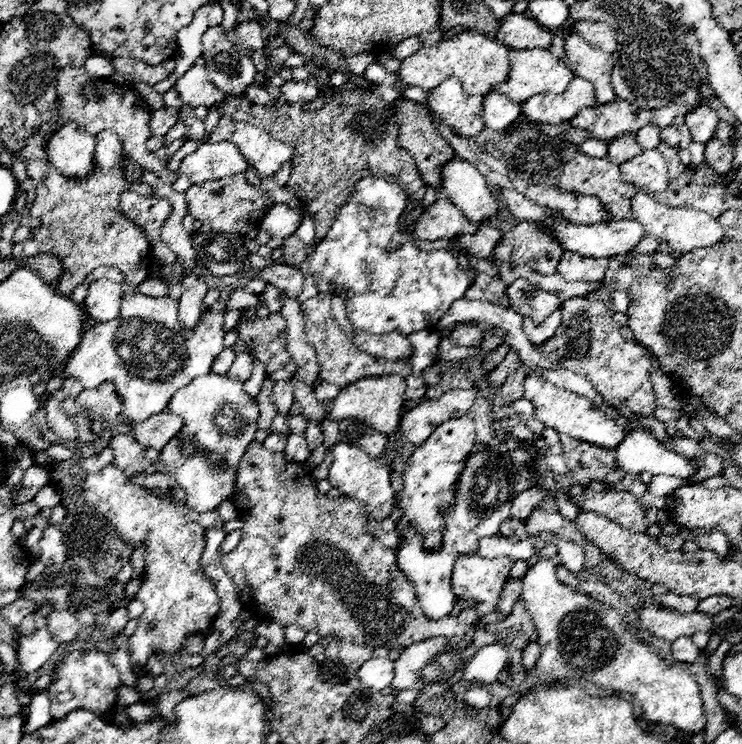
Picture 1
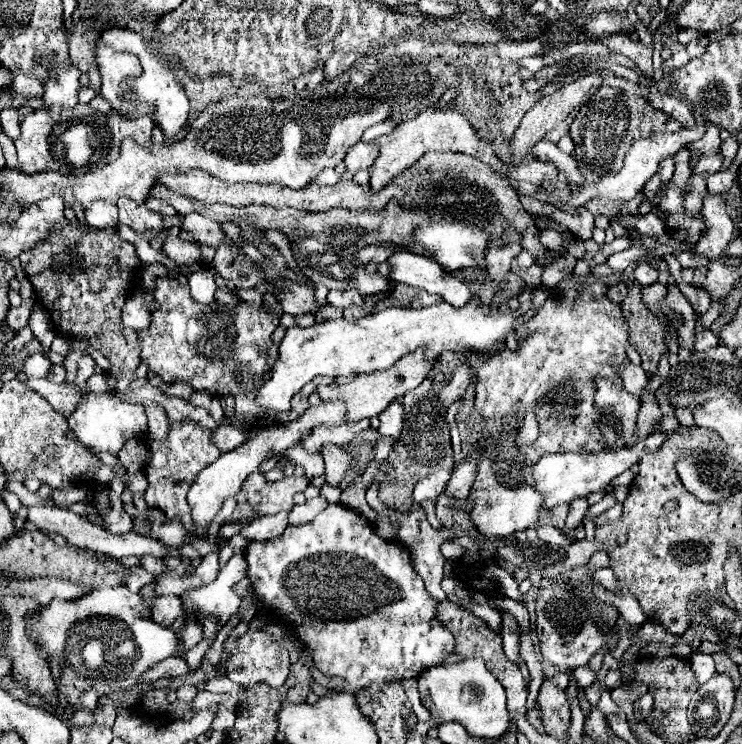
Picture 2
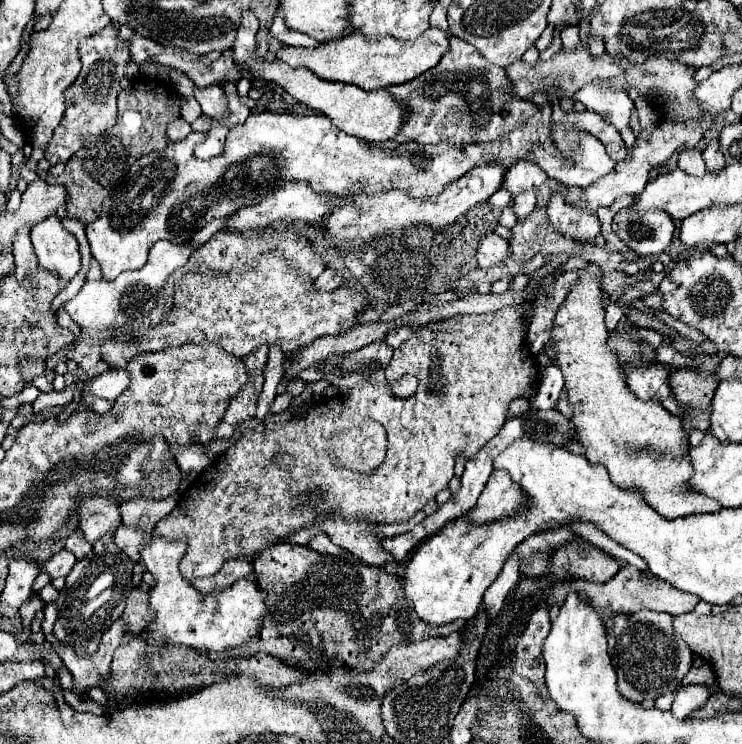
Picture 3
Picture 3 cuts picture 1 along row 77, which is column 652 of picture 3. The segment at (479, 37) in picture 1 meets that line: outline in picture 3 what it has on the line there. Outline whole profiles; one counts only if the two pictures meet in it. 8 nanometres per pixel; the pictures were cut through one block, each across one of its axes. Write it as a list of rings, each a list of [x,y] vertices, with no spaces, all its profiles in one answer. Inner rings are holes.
[[[588,264],[584,276],[572,286],[566,302],[558,308],[552,328],[554,350],[558,352],[556,364],[566,378],[568,400],[574,408],[570,420],[578,430],[580,444],[586,448],[586,458],[592,464],[604,464],[618,488],[642,490],[644,500],[668,520],[718,512],[722,506],[714,498],[690,488],[690,440],[682,420],[664,410],[658,400],[640,400],[624,384],[618,356],[606,344],[608,330],[604,326],[602,290],[594,280],[598,272],[596,264]],[[650,452],[656,452],[656,456]]]

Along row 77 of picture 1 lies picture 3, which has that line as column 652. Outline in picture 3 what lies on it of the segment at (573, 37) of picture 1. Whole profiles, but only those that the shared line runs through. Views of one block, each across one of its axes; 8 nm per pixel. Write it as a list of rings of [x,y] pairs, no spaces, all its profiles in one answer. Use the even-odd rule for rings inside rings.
[[[622,566],[618,570],[618,574],[604,582],[604,584],[594,584],[594,582],[588,582],[588,580],[574,580],[574,582],[562,582],[562,584],[556,584],[552,586],[550,590],[546,590],[546,606],[550,604],[562,604],[566,592],[572,588],[574,584],[574,590],[578,590],[578,594],[590,602],[602,616],[606,614],[618,614],[618,612],[626,612],[626,614],[632,614],[632,612],[638,612],[638,610],[654,610],[654,612],[666,612],[670,616],[680,616],[680,614],[686,614],[686,612],[692,612],[694,606],[698,604],[698,598],[696,596],[690,596],[690,594],[684,594],[684,592],[678,592],[674,586],[666,584],[664,580],[646,580],[642,578],[640,570],[636,570],[634,566]]]

